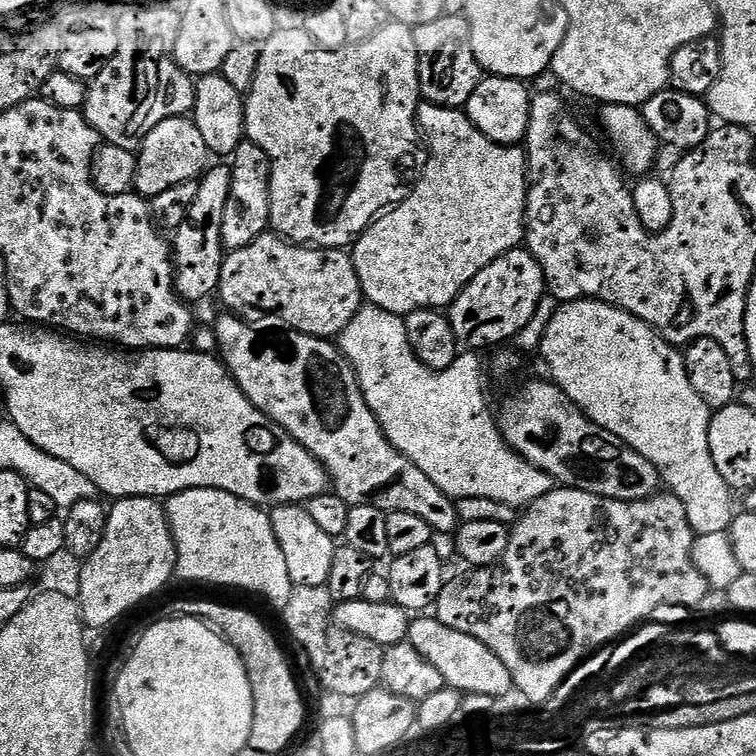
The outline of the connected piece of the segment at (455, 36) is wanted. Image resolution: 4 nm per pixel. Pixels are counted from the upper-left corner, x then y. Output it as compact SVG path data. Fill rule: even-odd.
M445 14L438 18L438 22L426 22L426 26L413 28L412 33L420 59L421 97L429 104L463 109L482 79L482 69L476 61L467 19L463 15Z

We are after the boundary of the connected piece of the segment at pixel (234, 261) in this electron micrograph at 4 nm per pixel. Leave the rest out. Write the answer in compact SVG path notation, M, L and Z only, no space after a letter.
M279 234L259 236L250 242L250 246L242 246L242 250L234 250L225 255L219 296L221 302L228 307L225 309L241 320L252 322L257 319L256 312L265 312L268 316L277 316L284 323L285 329L321 338L339 337L340 332L350 326L350 322L366 304L354 262L347 251L294 244Z

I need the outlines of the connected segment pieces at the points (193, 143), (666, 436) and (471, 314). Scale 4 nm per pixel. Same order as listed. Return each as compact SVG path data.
M188 116L170 118L154 126L138 149L135 191L144 198L157 196L162 190L170 190L170 186L182 186L182 182L197 179L209 164L210 153L195 122Z
M585 298L569 300L557 307L554 318L550 318L550 326L546 326L546 334L540 343L538 356L544 359L544 364L548 367L549 374L547 373L547 375L577 404L589 420L592 420L599 428L610 430L610 434L622 438L622 442L626 442L631 448L638 450L638 454L642 454L642 458L646 458L659 470L661 481L666 485L667 491L678 497L686 506L686 518L690 518L690 526L697 536L727 533L728 529L732 527L734 493L729 488L726 478L722 478L722 474L718 474L718 466L714 466L714 458L710 458L710 422L713 409L709 408L708 403L700 397L698 390L694 390L694 386L690 386L690 378L684 365L684 352L677 345L671 344L661 333L646 322L639 320L634 314L601 300Z
M519 247L499 256L456 295L455 302L447 309L446 315L457 345L464 350L495 349L507 345L504 343L507 340L509 343L519 334L522 326L534 318L544 295L546 285L542 266L538 266L531 252Z

